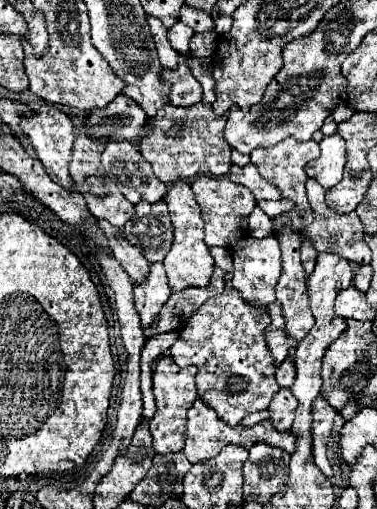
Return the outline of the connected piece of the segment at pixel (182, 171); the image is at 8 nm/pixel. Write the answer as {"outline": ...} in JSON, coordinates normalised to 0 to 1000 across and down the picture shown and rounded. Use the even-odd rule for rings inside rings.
{"outline":[[[520,202],[509,210],[462,210],[435,206],[424,218],[398,234],[408,250],[398,261],[382,261],[366,293],[377,308],[403,320],[408,344],[451,363],[472,352],[515,352],[525,344],[599,344],[615,316],[610,316],[610,285],[594,273],[594,246],[605,226],[568,226],[562,210],[546,202]],[[467,246],[493,246],[493,261],[483,269],[456,269],[451,253]]]}

